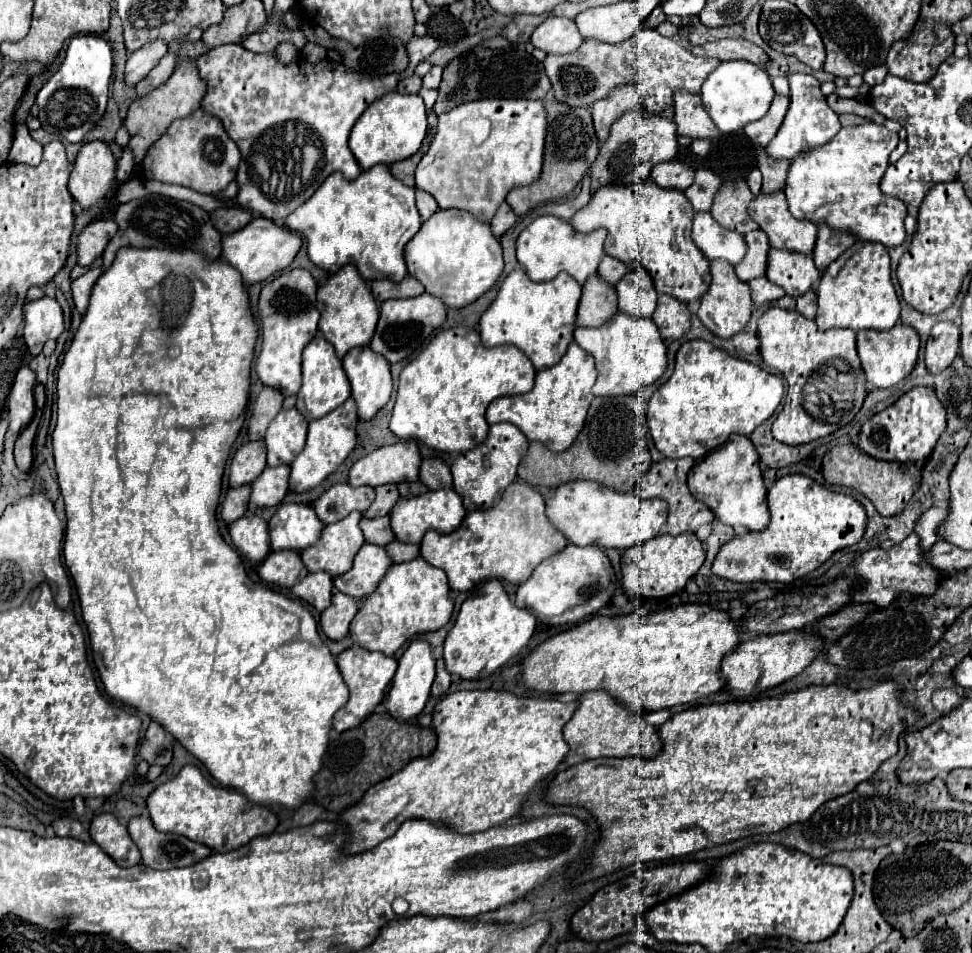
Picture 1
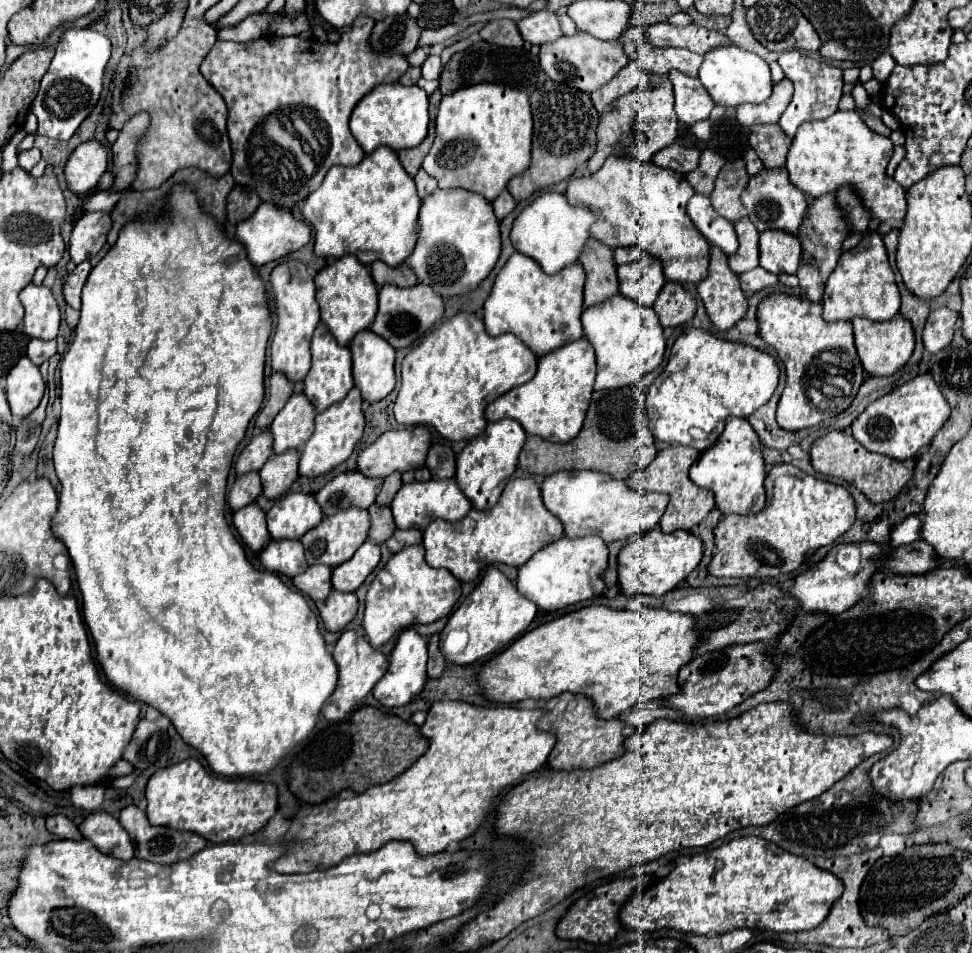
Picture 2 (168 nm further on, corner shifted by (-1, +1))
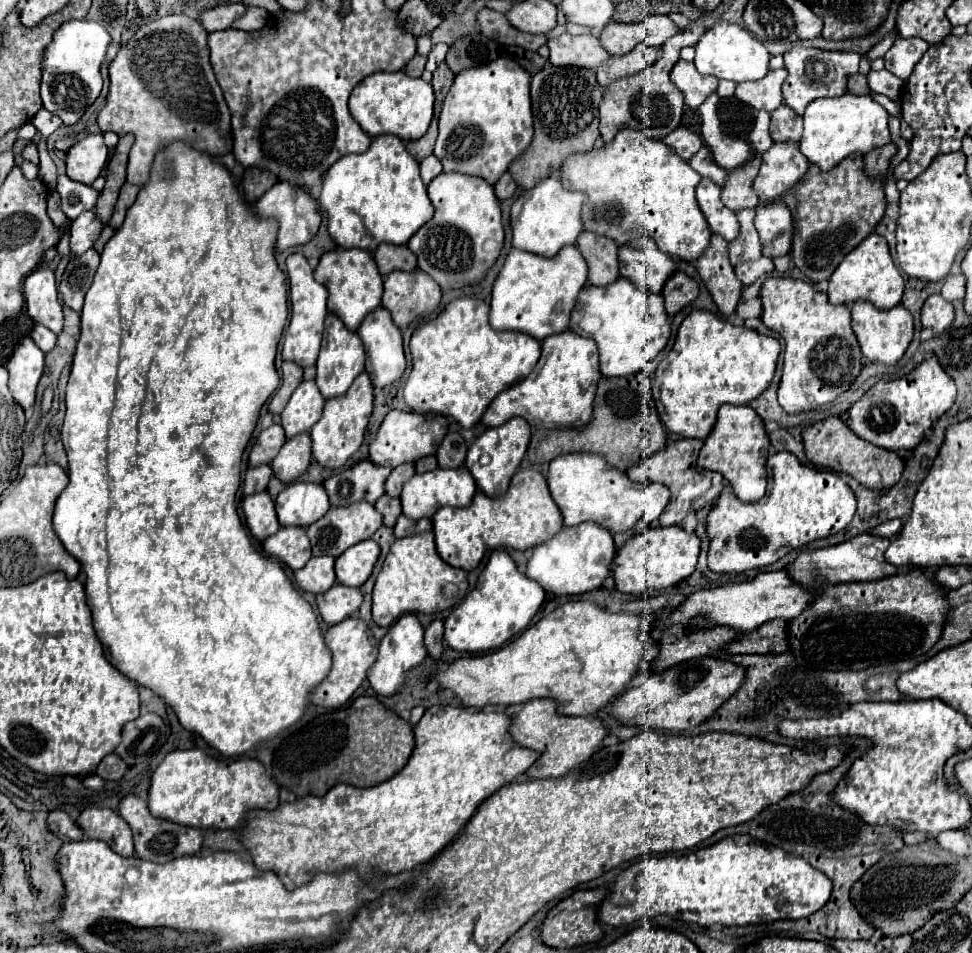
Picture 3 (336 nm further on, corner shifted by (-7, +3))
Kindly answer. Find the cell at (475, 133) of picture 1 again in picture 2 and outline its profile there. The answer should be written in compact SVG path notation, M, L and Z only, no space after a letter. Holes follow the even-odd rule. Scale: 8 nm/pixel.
M492 82L464 86L454 90L452 94L442 96L436 114L436 138L428 156L422 162L422 168L436 178L438 188L444 190L464 188L470 192L478 192L488 202L492 202L506 188L512 176L522 174L528 168L530 140L532 140L532 114L526 92L506 84L492 84Z

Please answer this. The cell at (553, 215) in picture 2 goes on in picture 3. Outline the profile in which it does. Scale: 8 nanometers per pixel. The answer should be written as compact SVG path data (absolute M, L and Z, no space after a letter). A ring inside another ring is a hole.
M556 176L550 180L538 182L532 190L526 190L514 204L512 204L512 232L514 232L514 248L554 258L564 246L574 246L578 236L584 232L582 224L582 204L586 204L586 196L582 192L572 192L562 186Z

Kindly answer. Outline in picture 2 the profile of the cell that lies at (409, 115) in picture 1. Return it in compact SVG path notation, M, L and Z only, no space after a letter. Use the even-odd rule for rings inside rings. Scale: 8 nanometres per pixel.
M400 82L378 84L372 88L352 110L350 130L358 138L358 144L366 154L378 146L390 146L392 150L414 148L426 138L428 130L428 94L414 86L402 86Z

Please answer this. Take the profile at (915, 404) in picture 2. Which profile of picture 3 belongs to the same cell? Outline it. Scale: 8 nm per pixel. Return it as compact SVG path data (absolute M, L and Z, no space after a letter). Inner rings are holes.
M928 358L910 374L894 382L878 382L860 402L848 410L848 426L860 438L886 450L914 450L936 420L940 420L956 402L954 380L942 370L938 360Z

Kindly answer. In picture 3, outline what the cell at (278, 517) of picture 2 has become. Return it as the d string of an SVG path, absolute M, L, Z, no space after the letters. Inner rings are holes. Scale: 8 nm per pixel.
M294 482L276 498L276 514L282 526L308 528L328 512L328 496L322 484Z

